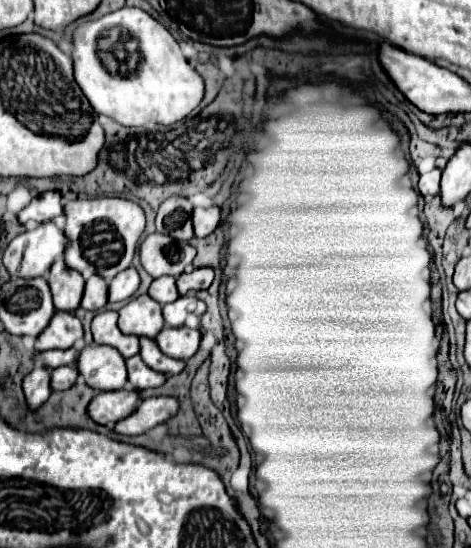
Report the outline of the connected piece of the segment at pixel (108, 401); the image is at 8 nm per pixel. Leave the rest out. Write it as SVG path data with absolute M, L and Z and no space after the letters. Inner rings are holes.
M102 391L88 405L88 417L98 425L114 425L122 417L130 415L140 403L136 391Z

